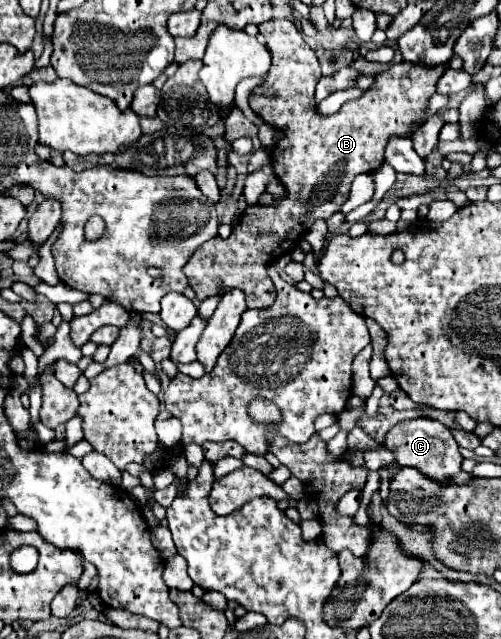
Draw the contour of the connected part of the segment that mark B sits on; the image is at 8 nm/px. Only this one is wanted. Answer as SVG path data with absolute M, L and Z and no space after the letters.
M274 19L266 21L260 27L260 33L266 37L266 45L272 53L272 67L266 75L266 79L260 83L262 89L272 89L274 97L266 95L250 95L250 107L272 127L276 125L278 129L284 129L284 137L276 143L272 151L272 167L280 183L286 187L286 199L276 201L270 207L248 207L242 217L238 219L238 225L234 227L232 235L228 239L222 237L212 237L210 241L202 243L196 251L194 257L184 265L184 275L190 281L190 287L196 291L198 299L212 297L216 289L222 285L228 289L242 289L246 293L246 301L250 309L264 309L274 301L274 285L266 273L266 265L276 259L278 255L290 251L292 247L298 245L298 237L302 237L314 221L318 219L328 219L340 207L344 205L348 193L350 193L350 183L354 181L356 175L360 173L374 173L378 167L384 163L384 147L386 141L392 135L408 135L418 123L426 119L428 111L428 99L436 93L436 83L442 77L442 73L450 67L450 61L442 65L424 65L424 63L410 63L410 61L400 61L400 63L390 63L388 69L382 73L374 75L374 83L370 89L364 91L360 99L348 101L346 105L340 107L336 115L319 116L317 113L317 103L315 102L315 82L321 77L321 68L314 51L306 45L302 33L296 29L296 25L288 19Z

